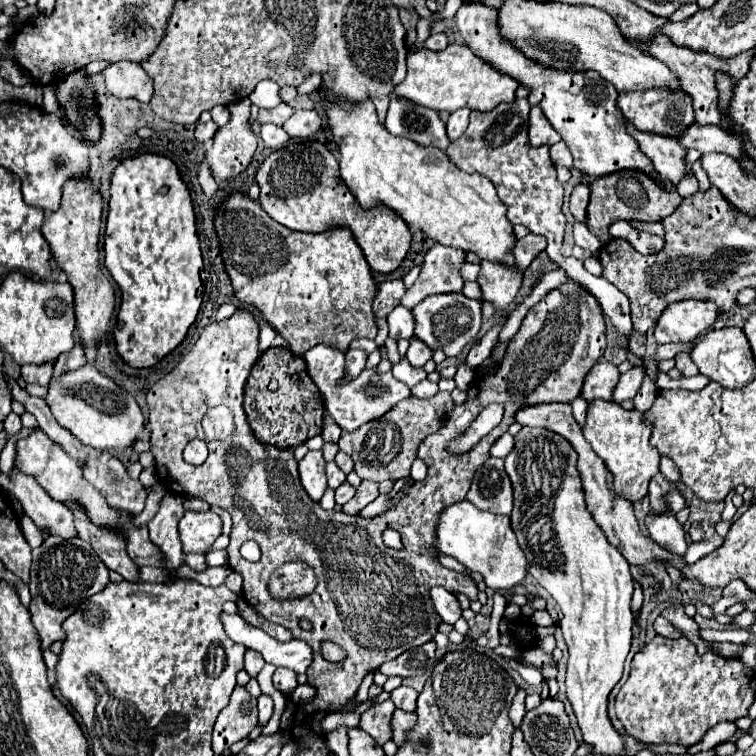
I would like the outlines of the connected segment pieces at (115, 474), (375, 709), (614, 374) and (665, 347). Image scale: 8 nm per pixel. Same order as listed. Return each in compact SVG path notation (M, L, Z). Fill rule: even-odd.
M6 376L6 384L10 384L12 400L20 402L30 414L36 416L38 426L48 434L48 438L54 440L56 444L60 444L60 446L64 448L64 452L70 454L70 458L74 458L74 460L78 460L78 462L82 464L82 474L86 476L86 480L88 480L90 484L94 484L94 488L100 488L102 496L106 496L106 502L108 502L110 506L114 506L114 508L122 508L122 510L126 510L126 512L130 512L130 514L138 514L138 512L142 512L148 492L146 492L146 488L144 488L138 480L132 480L132 478L128 476L126 468L122 466L122 462L120 462L118 458L114 458L108 450L96 450L96 448L84 446L76 436L72 436L70 432L66 432L66 428L62 428L62 426L54 420L54 416L52 416L48 404L44 402L44 398L30 396L24 388L18 386L18 382L16 382L12 376Z
M384 700L380 704L370 706L360 718L360 728L366 730L380 746L392 738L392 728L390 728L392 712L394 712L394 702Z
M598 360L592 370L588 372L586 380L584 380L584 388L582 388L582 398L592 402L592 400L610 400L612 398L612 390L618 384L620 372L614 364Z
M678 342L676 344L660 344L658 350L656 350L656 354L654 354L654 358L656 358L656 362L670 360L670 358L676 356L676 352L682 352L682 350L690 352L692 346L694 346L694 342L692 344L678 344Z

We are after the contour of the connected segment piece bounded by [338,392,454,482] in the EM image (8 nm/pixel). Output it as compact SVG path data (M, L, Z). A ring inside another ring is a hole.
M438 392L436 396L432 396L428 400L410 396L410 398L402 400L400 404L396 404L382 418L362 424L360 428L356 428L352 432L342 432L338 446L342 452L352 456L354 472L362 480L372 480L372 482L398 480L398 478L404 478L410 474L410 466L416 460L418 444L428 434L434 434L434 432L438 432L438 428L442 428L444 420L452 412L452 408L454 408L454 404L450 398L450 392Z

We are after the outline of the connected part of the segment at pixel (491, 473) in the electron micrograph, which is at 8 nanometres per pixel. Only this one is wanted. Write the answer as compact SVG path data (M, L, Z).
M486 460L486 464L476 472L466 500L470 500L476 508L482 508L486 512L506 516L512 512L512 484L506 476L504 460Z

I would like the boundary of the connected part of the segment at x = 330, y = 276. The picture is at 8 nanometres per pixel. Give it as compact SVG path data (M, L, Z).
M234 192L220 206L214 224L236 298L246 304L254 304L262 312L262 316L276 328L276 332L284 340L288 340L294 354L302 356L316 344L328 344L340 352L346 352L350 342L356 338L376 338L378 326L370 304L374 302L374 292L378 292L378 286L350 230L332 228L322 234L302 234L288 230L286 226L272 220L258 202L248 200L240 192Z

